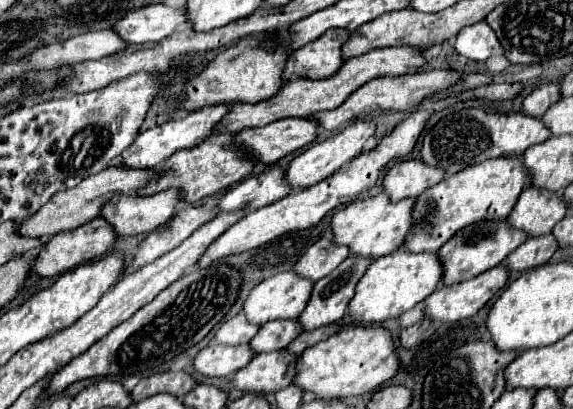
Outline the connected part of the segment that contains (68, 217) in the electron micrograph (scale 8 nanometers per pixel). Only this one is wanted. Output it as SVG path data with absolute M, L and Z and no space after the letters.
M110 166L98 174L84 178L76 188L68 188L68 190L54 194L32 218L18 224L16 232L26 238L42 238L42 236L52 236L54 232L74 230L74 228L82 226L84 222L98 218L102 206L114 194L136 194L136 190L142 188L154 176L156 176L154 170L118 170L116 166Z

